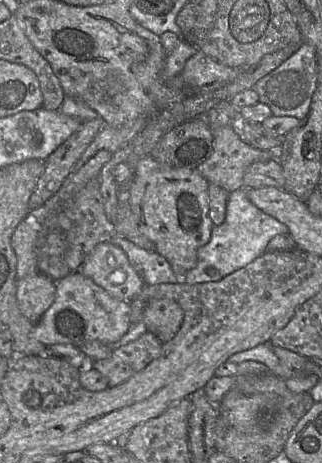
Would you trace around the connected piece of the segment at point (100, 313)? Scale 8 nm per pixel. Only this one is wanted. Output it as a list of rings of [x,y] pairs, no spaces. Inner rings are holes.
[[[80,271],[56,280],[55,286],[54,302],[41,319],[34,323],[33,337],[37,341],[46,346],[71,344],[78,348],[92,341],[115,344],[130,329],[132,324],[130,303],[113,298]]]

